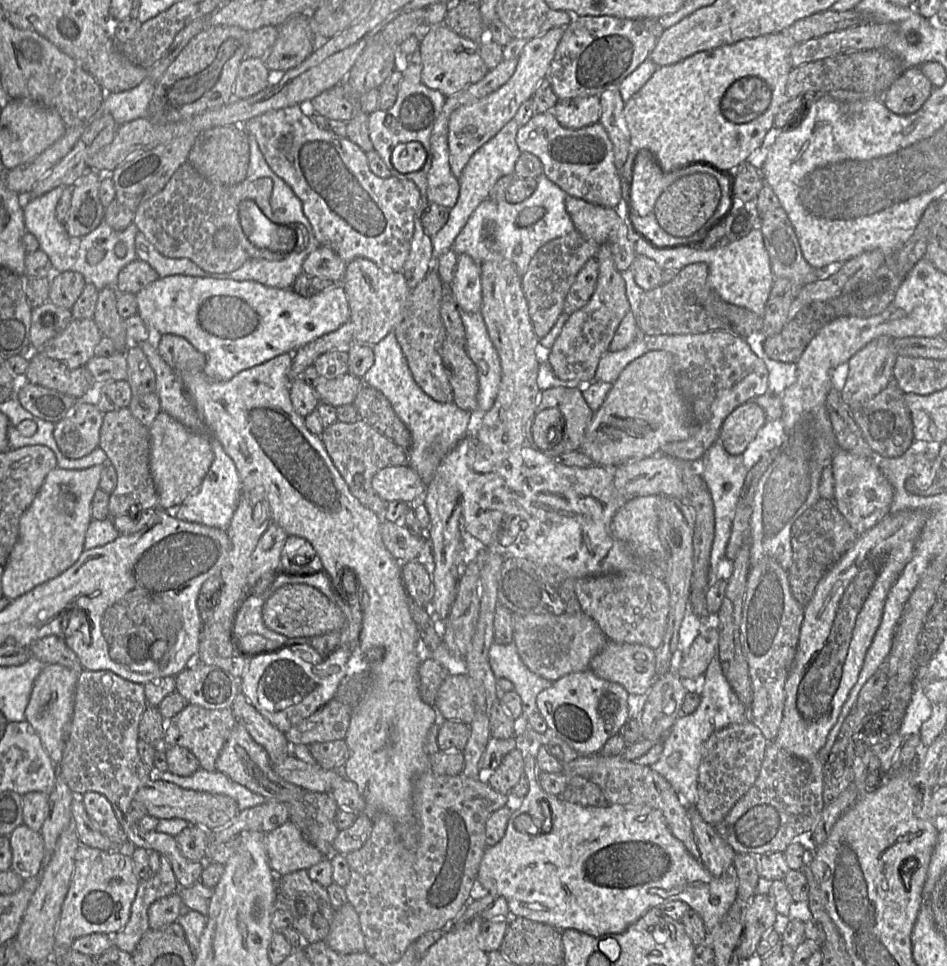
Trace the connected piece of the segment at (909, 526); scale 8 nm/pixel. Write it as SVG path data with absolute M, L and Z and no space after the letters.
M923 510L889 513L873 528L858 536L855 544L819 581L812 600L804 608L804 621L796 655L785 684L786 700L782 722L774 744L800 759L811 759L826 743L850 690L856 684L866 654L881 624L887 595L912 559L917 540L926 523Z

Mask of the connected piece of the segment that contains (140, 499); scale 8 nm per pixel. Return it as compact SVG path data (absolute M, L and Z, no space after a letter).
M128 408L103 415L99 447L108 457L117 474L117 484L109 498L111 519L148 508L159 509L159 498L150 473L150 433Z

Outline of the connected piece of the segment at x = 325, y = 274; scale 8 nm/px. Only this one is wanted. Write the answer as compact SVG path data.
M320 246L310 253L302 264L302 272L309 277L317 276L341 284L347 263L331 248Z

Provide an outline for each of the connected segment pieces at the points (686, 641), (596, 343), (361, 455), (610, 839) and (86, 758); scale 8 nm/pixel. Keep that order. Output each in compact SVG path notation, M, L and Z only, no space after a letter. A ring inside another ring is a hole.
M690 602L690 609L685 613L684 619L682 621L682 624L679 628L678 632L678 648L674 652L672 656L672 661L671 661L671 673L677 673L678 666L680 664L680 661L683 657L683 653L688 650L688 648L691 646L692 642L695 640L695 638L699 635L701 630L703 628L717 628L719 627L719 621L718 621L718 616L715 614L710 614L706 618L701 618L696 616L692 611L691 611L691 602Z
M607 245L599 247L596 258L599 262L599 273L594 294L584 307L568 318L547 355L547 365L557 378L578 382L583 386L594 381L601 358L610 351L613 337L621 321L630 311L626 283L622 273L615 266L610 248Z
M359 416L354 423L334 422L323 430L320 438L351 494L381 520L384 520L387 503L373 489L372 478L380 469L385 467L407 466L408 452L375 430L366 421L360 419Z
M522 748L522 753L524 758L524 776L529 782L529 790L522 801L513 801L507 804L511 808L511 815L507 822L505 834L497 844L486 848L480 862L476 877L479 892L503 897L507 901L511 917L523 917L528 920L548 924L561 931L575 929L594 937L622 933L651 908L675 900L687 903L690 909L700 915L708 934L717 926L737 896L737 876L735 869L730 870L721 877L711 875L700 860L694 858L687 851L683 843L673 836L661 813L650 806L609 804L605 807L586 807L565 801L560 796L546 794L538 783L538 774L540 772L536 764L536 749L528 750L528 748ZM521 814L528 814L533 822L539 826L537 834L520 833L515 829L514 820Z
M84 670L78 675L69 733L57 768L75 796L82 796L86 792L104 795L111 803L126 839L137 848L156 851L164 856L172 866L179 888L187 888L200 882L206 862L188 860L181 854L175 837L157 831L144 831L128 819L127 811L138 788L154 776L141 761L137 749L139 723L147 706L144 685L125 680L111 671Z

